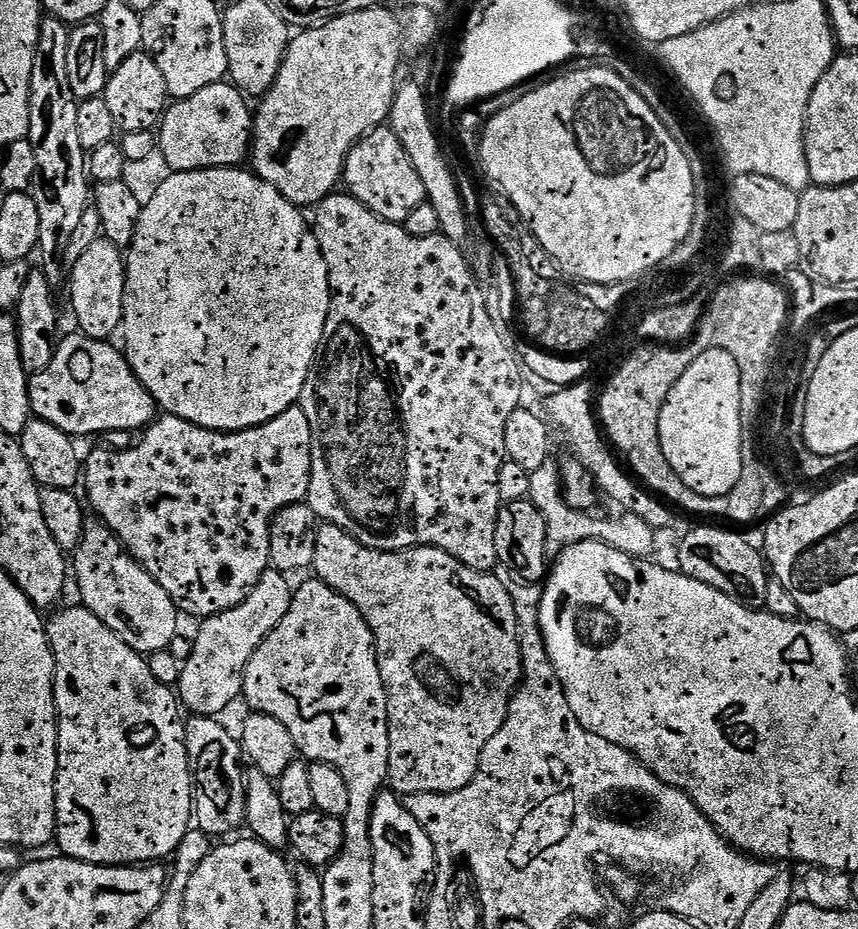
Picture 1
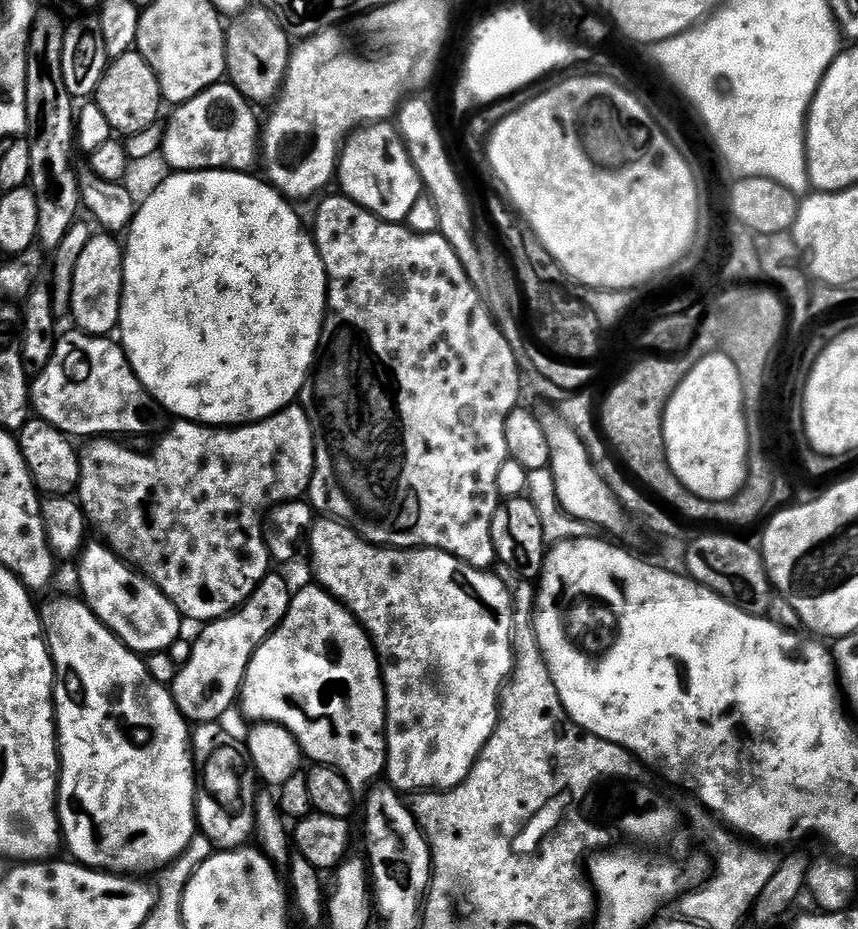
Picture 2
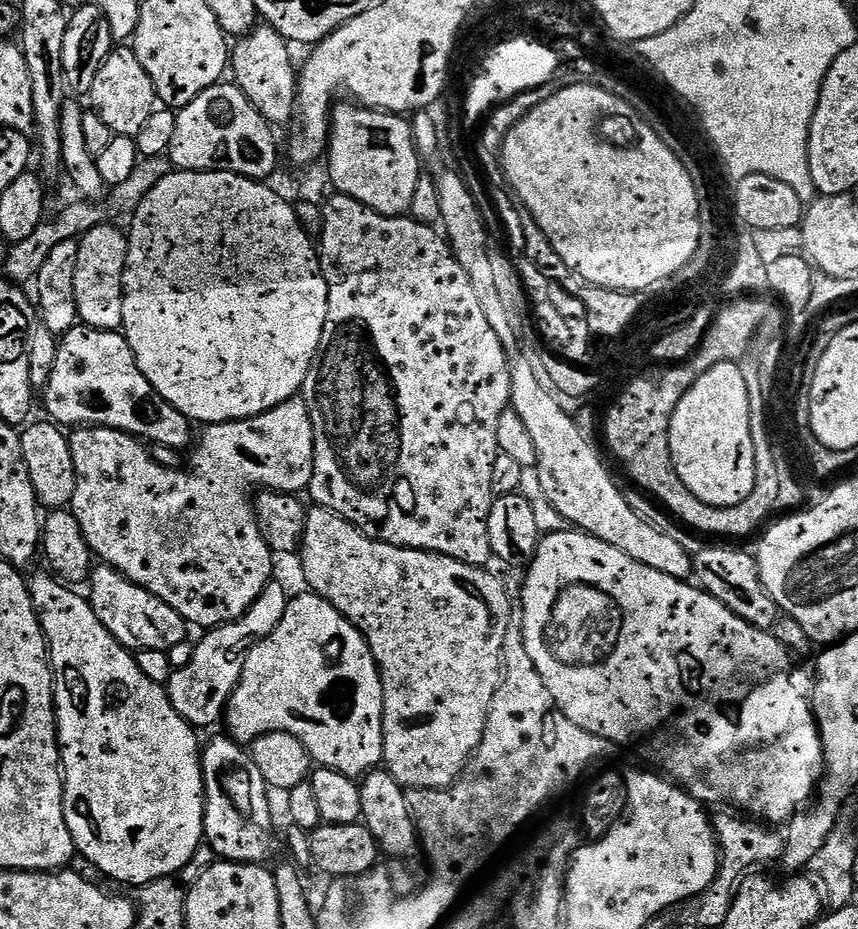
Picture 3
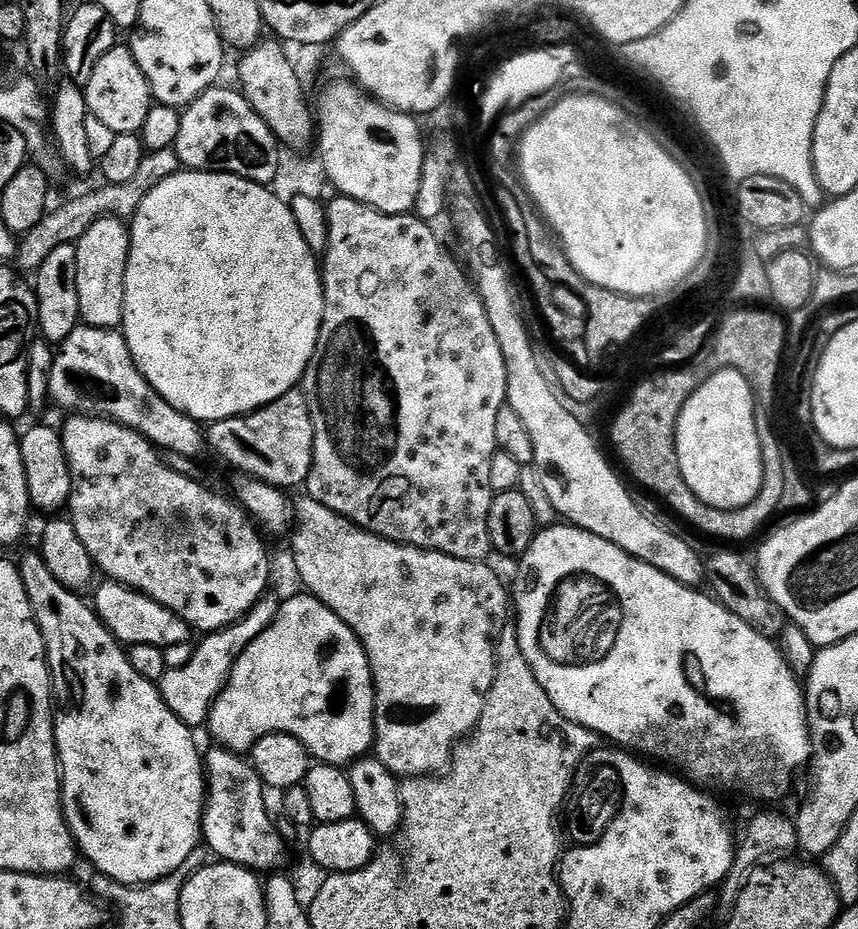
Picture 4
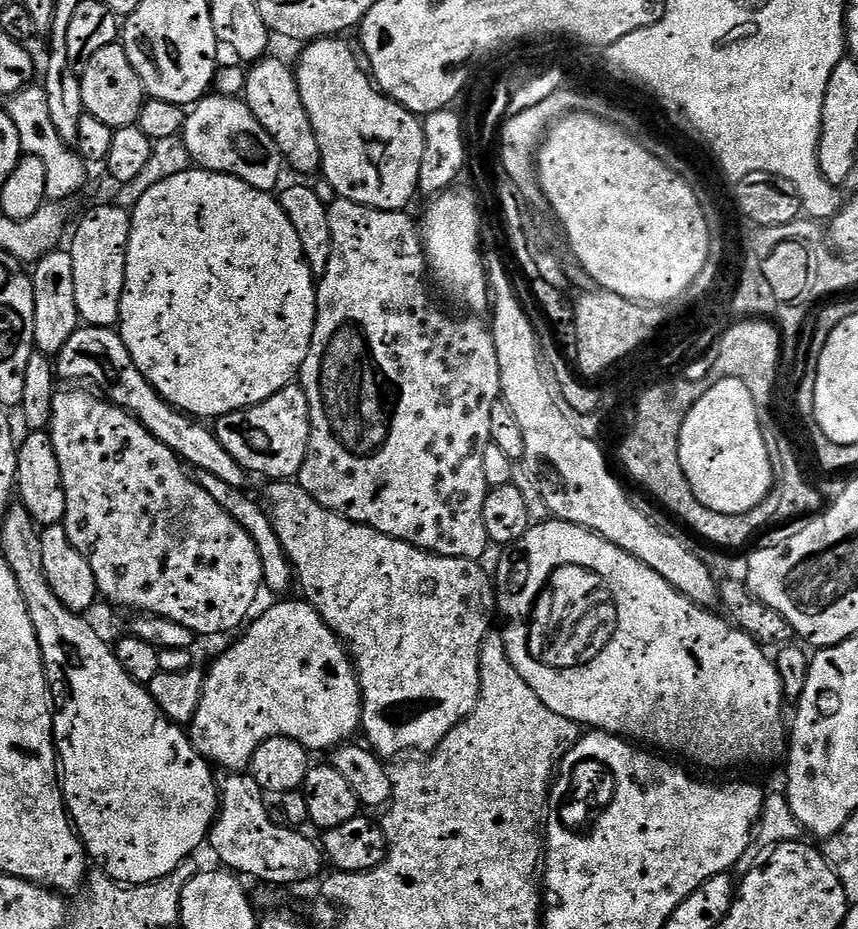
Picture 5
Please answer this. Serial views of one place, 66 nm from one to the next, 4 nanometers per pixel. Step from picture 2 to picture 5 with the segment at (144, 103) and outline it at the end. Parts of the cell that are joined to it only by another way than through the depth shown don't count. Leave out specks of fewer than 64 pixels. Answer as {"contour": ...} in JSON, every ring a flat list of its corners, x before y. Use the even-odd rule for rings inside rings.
{"contour":[[117,42,98,50,98,54,90,58,86,70,79,73,79,78,82,86,82,102,87,115,98,118,98,122,106,122,106,126,114,130,131,128,139,121,146,93,134,66,130,66,130,58,126,58,123,43]]}

